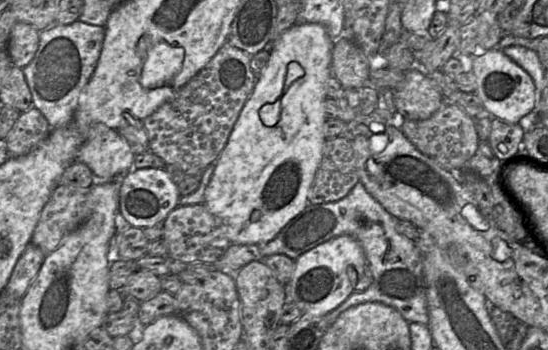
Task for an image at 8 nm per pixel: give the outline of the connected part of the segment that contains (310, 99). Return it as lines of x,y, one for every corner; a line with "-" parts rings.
300,23
295,24
286,30
278,39
276,39
268,52
270,58
267,65
257,78
255,88
245,103
240,116
230,134
228,142
217,159
217,165
214,169
208,186
205,189
205,202
208,207
222,223
224,233
231,244
259,244
266,243
274,239
278,233
309,204
309,191
315,179
316,172
323,158
323,148
327,141
324,134
324,124
328,115
325,110
326,84
332,74
332,49
333,39
330,37
327,29
318,23

